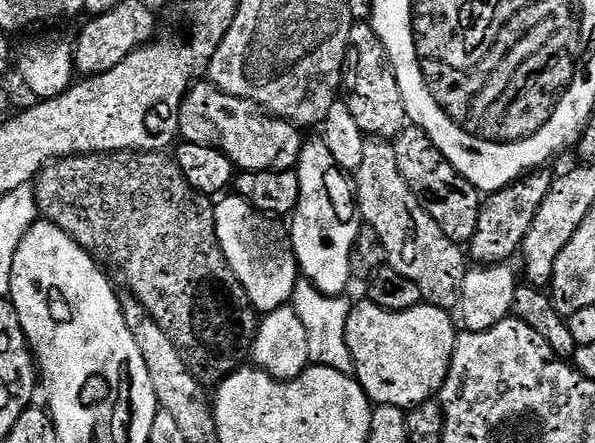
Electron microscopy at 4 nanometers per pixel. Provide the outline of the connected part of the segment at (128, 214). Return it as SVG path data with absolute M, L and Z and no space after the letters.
M139 150L136 152L118 152L116 154L75 154L72 158L59 158L55 162L50 162L35 179L35 189L40 217L46 222L55 224L60 230L66 230L76 242L90 252L102 250L115 265L121 269L121 278L129 285L128 293L134 298L140 298L145 305L145 311L150 314L171 336L171 344L179 348L183 360L189 365L189 371L206 388L216 388L220 386L223 379L231 376L236 370L242 369L250 361L253 352L253 341L257 335L259 325L259 315L249 302L249 297L245 295L245 289L235 276L235 272L227 264L223 256L223 248L217 239L217 229L215 228L214 203L210 195L200 194L183 176L179 168L176 157L165 152L155 150Z

